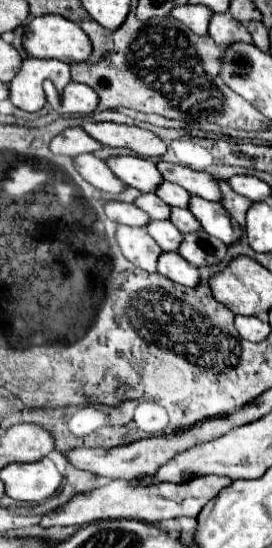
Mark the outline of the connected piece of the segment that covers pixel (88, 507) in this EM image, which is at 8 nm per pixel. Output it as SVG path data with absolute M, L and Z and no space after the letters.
M201 476L189 480L185 484L133 484L127 480L111 480L107 486L95 490L93 494L77 494L65 506L57 508L53 516L47 516L41 526L83 526L99 520L111 518L135 518L145 522L161 522L167 518L179 516L199 516L201 508L217 496L225 484L231 484L233 478L219 478L219 476Z

